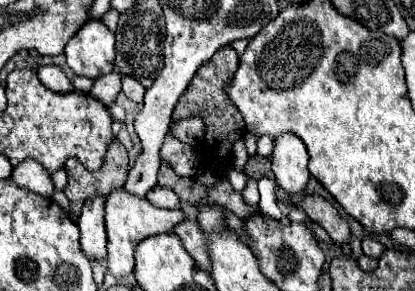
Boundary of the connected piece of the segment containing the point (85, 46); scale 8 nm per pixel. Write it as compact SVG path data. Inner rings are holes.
M90 20L68 40L64 54L76 74L96 80L114 70L114 34L102 20Z

